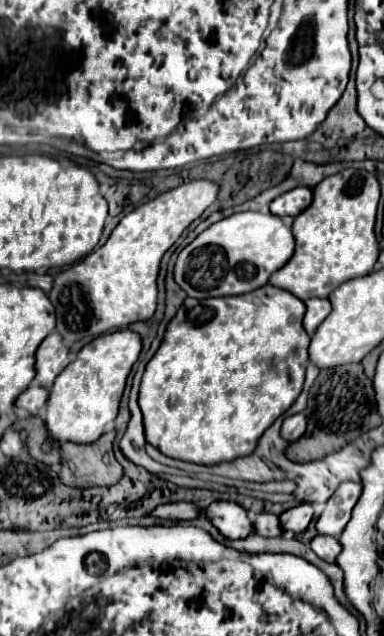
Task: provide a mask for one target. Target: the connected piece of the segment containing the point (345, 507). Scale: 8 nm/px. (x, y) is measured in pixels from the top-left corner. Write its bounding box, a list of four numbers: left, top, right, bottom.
[316,482,362,538]

